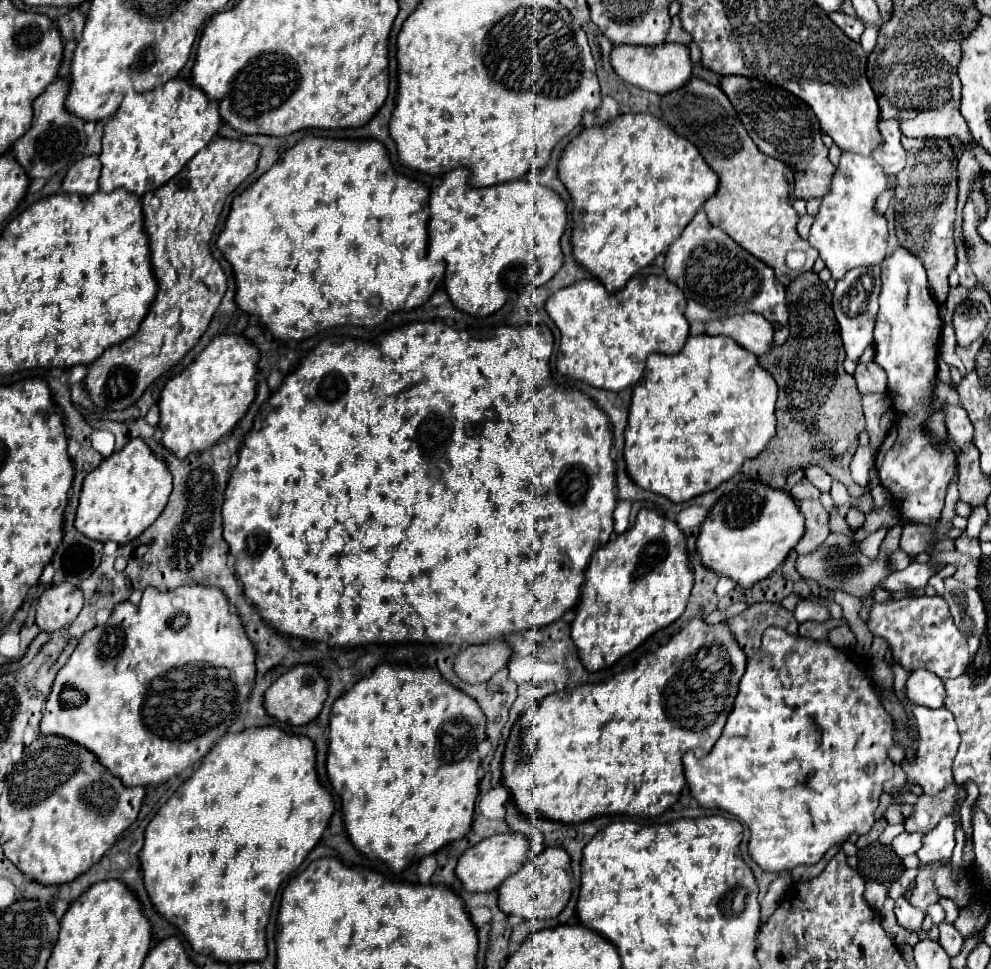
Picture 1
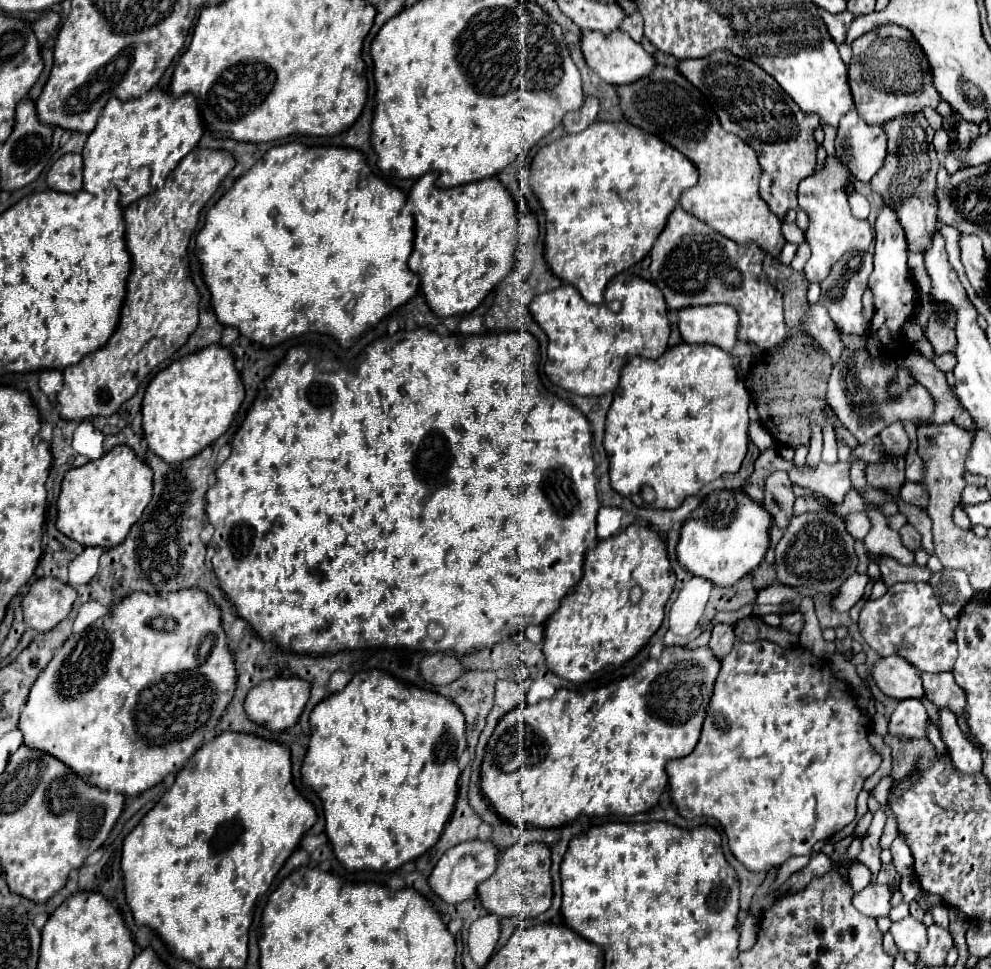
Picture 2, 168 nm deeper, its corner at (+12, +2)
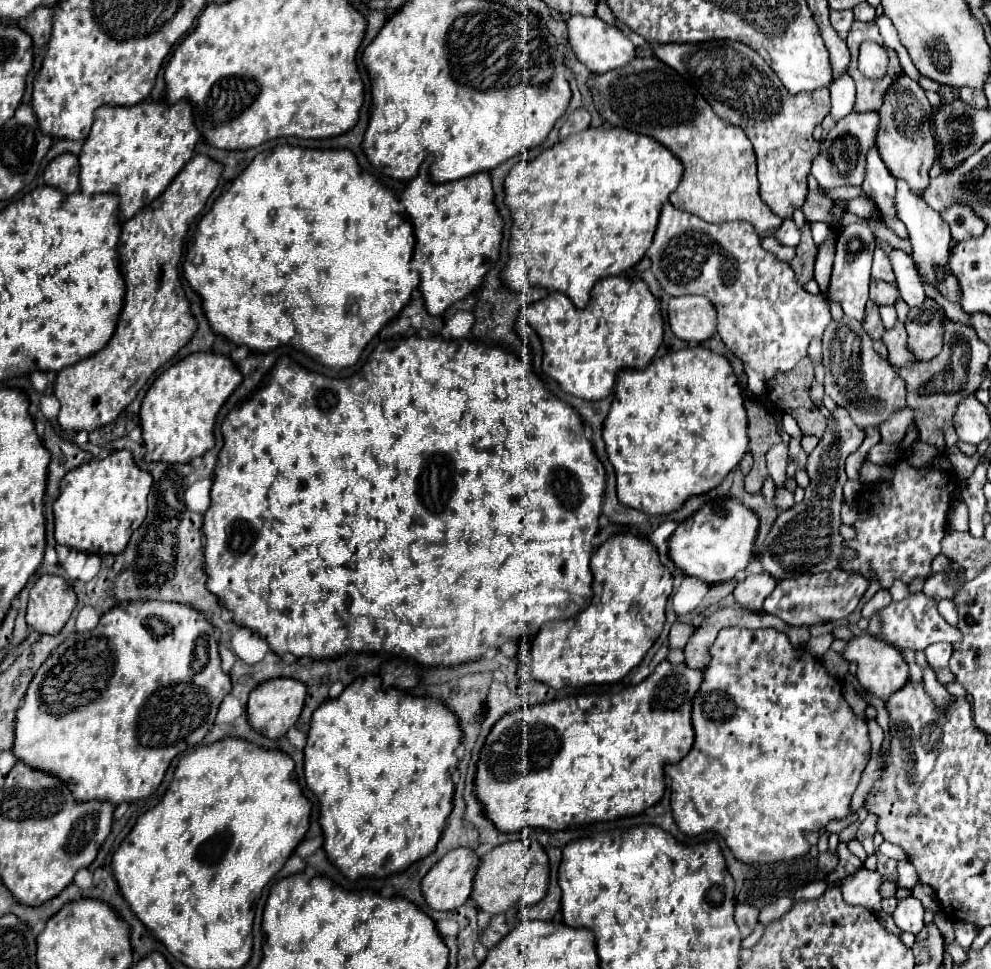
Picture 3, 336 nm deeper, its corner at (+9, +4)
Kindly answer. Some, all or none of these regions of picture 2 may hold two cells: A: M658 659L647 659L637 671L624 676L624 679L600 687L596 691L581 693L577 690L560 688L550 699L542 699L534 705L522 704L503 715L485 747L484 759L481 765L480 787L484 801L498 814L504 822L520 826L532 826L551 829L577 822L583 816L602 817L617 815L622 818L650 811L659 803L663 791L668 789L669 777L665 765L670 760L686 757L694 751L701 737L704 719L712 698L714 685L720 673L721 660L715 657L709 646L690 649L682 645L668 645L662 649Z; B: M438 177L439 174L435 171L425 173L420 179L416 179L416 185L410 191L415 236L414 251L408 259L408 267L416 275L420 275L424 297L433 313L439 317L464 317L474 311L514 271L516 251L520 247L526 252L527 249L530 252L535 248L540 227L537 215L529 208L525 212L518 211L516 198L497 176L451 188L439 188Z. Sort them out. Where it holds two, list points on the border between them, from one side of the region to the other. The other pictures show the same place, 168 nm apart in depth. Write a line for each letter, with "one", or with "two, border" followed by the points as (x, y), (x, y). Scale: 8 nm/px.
A: one
B: one

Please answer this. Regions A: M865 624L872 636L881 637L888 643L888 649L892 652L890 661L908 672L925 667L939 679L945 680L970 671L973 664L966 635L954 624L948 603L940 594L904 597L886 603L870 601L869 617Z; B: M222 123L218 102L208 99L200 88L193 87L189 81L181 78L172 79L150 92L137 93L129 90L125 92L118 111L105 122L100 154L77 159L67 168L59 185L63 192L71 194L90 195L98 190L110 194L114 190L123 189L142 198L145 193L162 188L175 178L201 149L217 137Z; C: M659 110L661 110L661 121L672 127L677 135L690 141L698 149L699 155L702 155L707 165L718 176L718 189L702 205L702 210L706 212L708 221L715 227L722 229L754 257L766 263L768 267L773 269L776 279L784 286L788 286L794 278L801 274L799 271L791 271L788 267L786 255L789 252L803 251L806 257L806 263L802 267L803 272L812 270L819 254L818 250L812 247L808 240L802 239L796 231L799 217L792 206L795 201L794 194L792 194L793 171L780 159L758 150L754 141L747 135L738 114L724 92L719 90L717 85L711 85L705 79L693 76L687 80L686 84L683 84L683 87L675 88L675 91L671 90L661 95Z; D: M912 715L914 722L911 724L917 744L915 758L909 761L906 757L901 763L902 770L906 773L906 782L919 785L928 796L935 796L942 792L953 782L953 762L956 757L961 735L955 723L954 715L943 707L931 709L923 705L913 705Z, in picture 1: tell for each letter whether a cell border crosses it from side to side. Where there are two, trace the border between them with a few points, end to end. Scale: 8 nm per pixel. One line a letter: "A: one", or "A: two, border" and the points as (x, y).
A: one
B: two, border (99, 155), (100, 172), (99, 189)
C: one
D: one

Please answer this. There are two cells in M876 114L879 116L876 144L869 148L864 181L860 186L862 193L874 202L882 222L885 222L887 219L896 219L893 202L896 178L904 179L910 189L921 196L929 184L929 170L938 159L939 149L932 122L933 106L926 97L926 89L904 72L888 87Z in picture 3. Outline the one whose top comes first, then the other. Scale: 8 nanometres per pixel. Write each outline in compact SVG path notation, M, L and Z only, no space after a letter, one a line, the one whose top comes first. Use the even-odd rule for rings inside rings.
M901 72L885 92L876 114L879 116L876 144L881 159L893 177L904 179L910 189L921 196L930 181L929 170L939 154L932 122L933 106L926 97L926 89Z
M872 144L866 158L862 193L872 199L882 222L896 219L894 208L896 178L881 159L877 144Z

